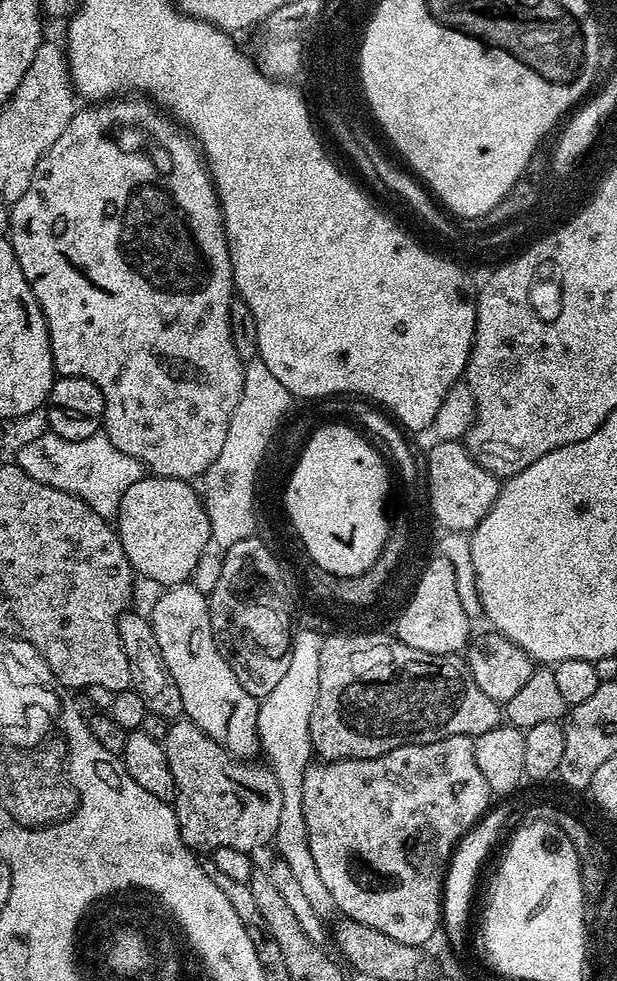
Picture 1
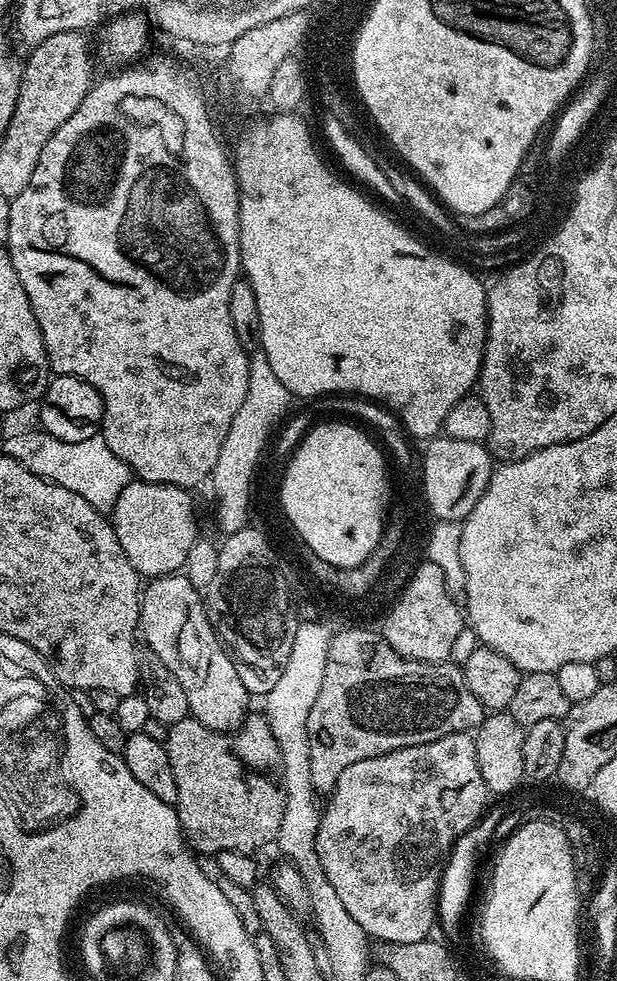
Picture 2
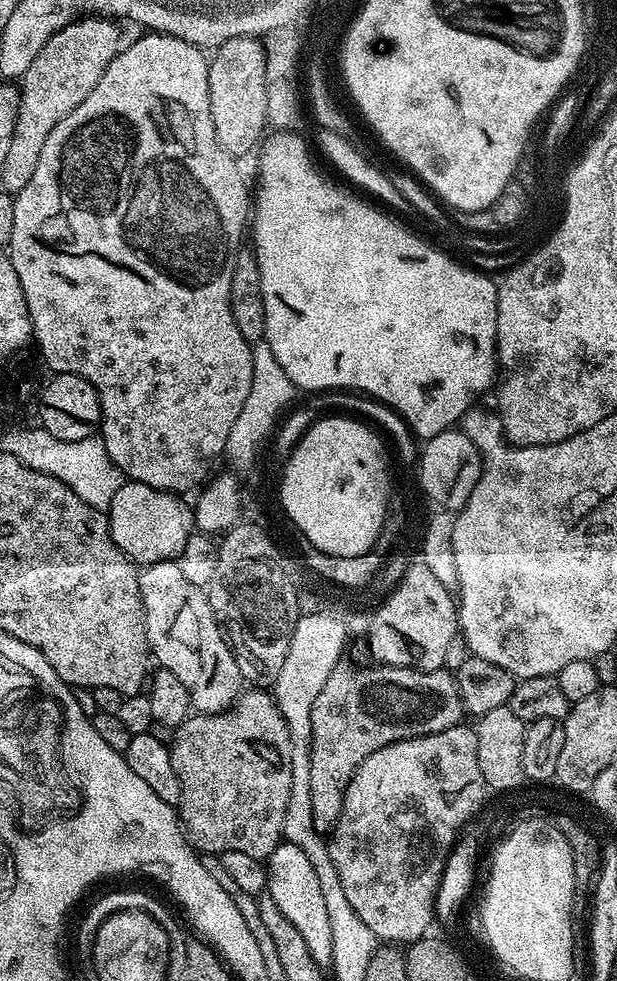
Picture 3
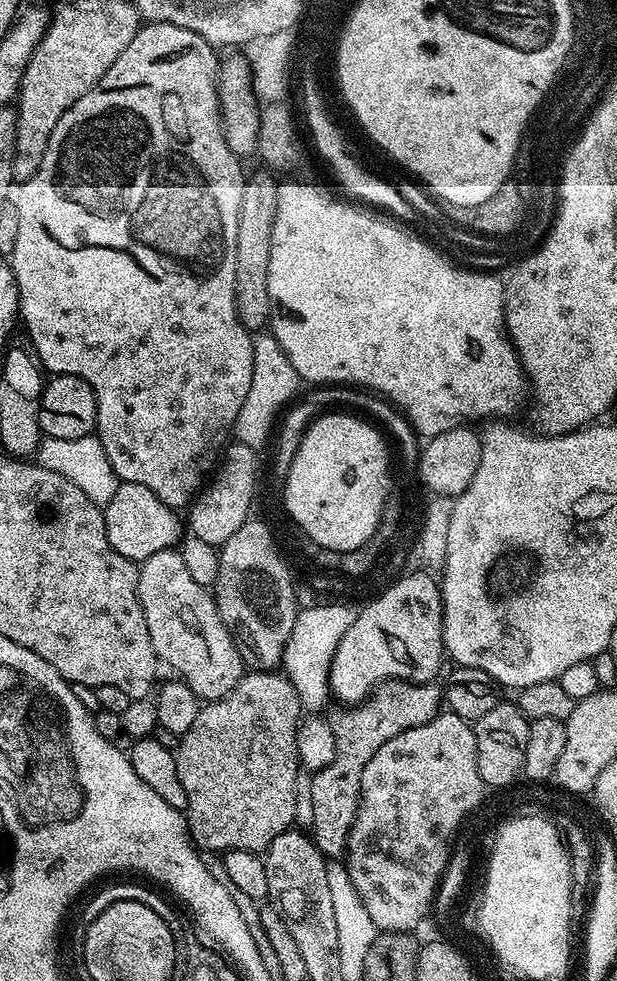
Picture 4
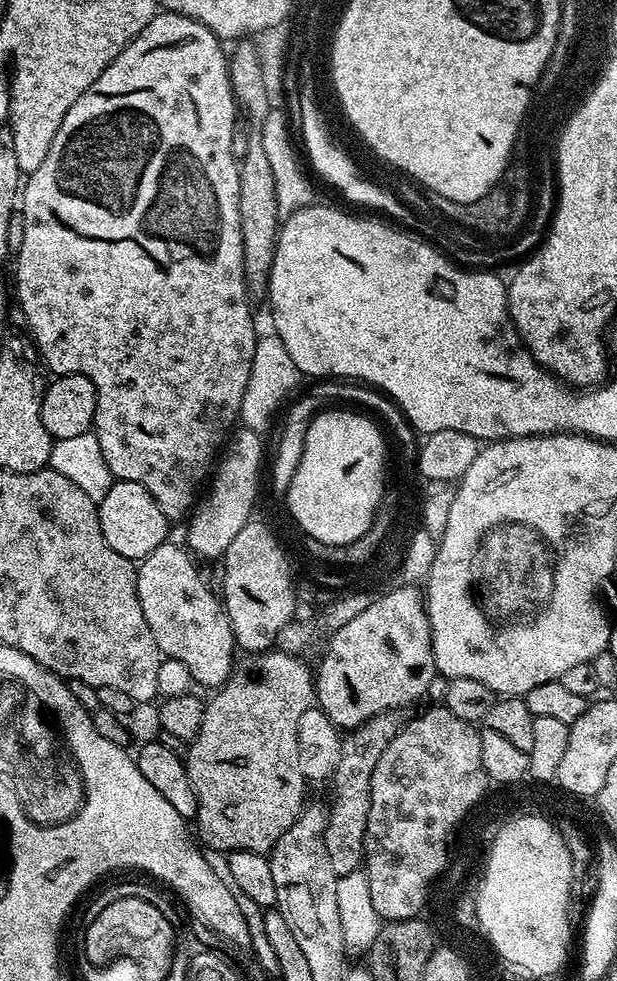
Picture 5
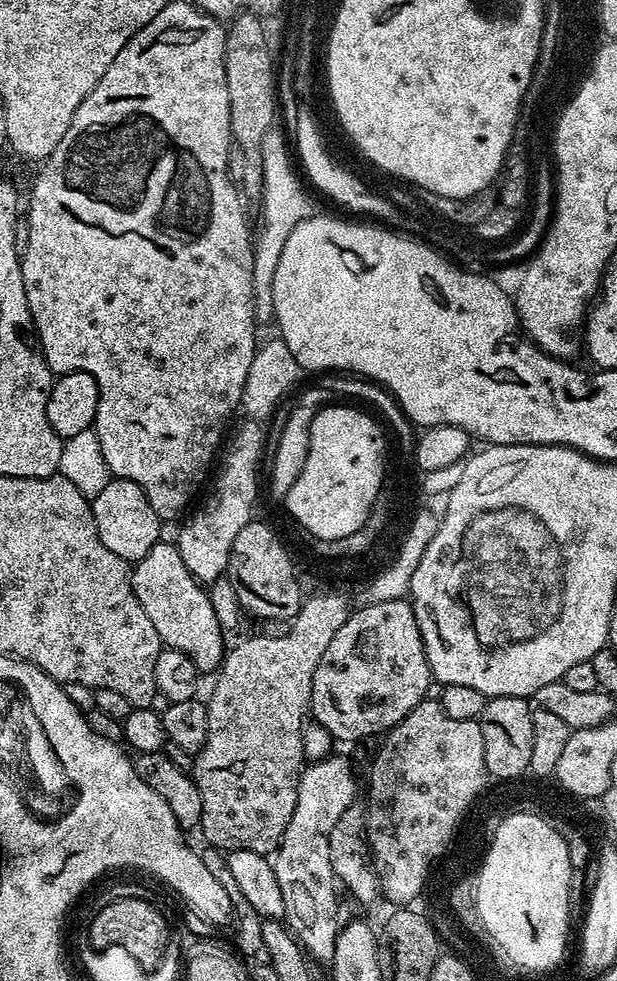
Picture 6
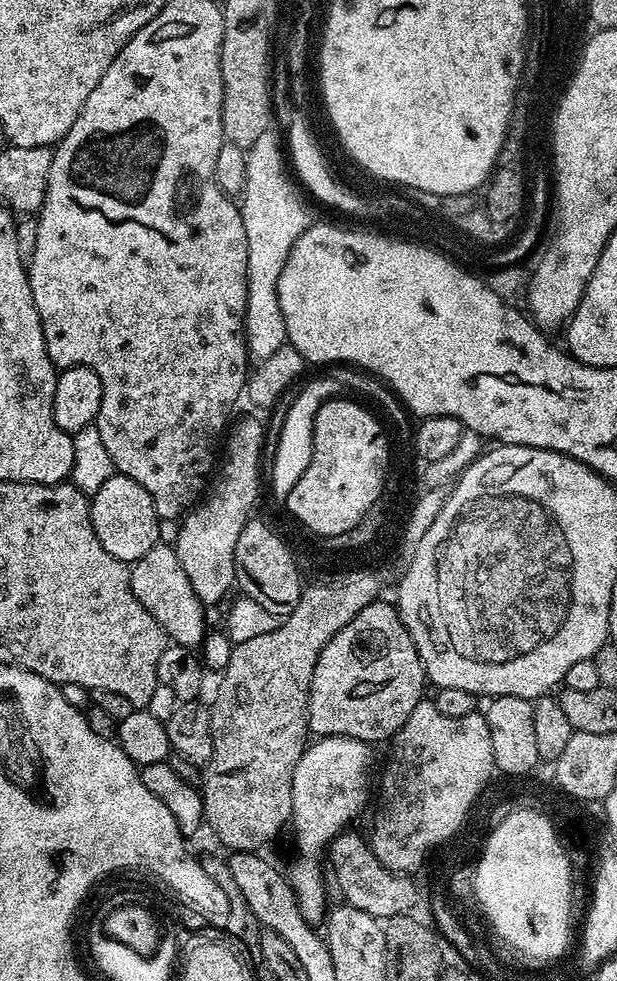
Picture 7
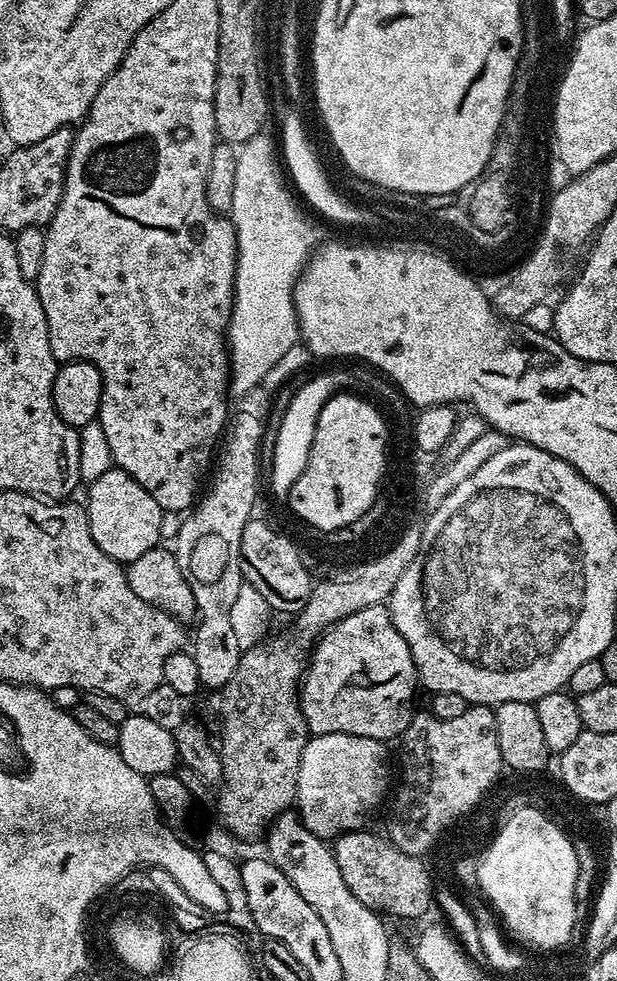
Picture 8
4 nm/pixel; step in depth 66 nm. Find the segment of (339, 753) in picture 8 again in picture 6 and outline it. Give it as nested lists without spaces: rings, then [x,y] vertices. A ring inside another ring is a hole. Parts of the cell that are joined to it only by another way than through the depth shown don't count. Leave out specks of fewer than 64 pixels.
[[[328,756],[317,764],[310,764],[301,771],[298,802],[294,806],[294,814],[290,814],[290,826],[286,826],[271,862],[282,894],[283,919],[292,929],[292,935],[313,961],[331,962],[342,919],[336,905],[338,881],[330,866],[328,835],[330,830],[334,830],[334,822],[338,822],[344,811],[357,803],[356,776],[352,773],[351,762],[340,756]]]

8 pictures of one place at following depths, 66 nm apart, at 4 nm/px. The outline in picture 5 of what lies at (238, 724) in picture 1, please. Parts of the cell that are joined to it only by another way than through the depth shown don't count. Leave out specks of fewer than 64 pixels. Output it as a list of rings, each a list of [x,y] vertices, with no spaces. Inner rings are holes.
[[[172,543],[158,545],[139,561],[136,570],[138,602],[142,602],[142,614],[146,614],[150,634],[154,634],[154,642],[161,653],[167,659],[169,656],[177,660],[202,687],[215,690],[225,684],[234,671],[232,655],[238,652],[236,639],[232,636],[221,597],[208,589],[187,547],[180,545],[179,548]]]

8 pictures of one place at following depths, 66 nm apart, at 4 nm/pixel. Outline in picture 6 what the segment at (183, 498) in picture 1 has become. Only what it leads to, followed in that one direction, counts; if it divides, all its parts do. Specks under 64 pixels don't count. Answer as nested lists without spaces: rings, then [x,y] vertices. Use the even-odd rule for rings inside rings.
[[[112,479],[102,490],[102,494],[91,497],[94,526],[98,526],[98,538],[102,538],[102,546],[106,550],[114,550],[123,560],[135,562],[142,559],[161,539],[162,521],[154,514],[154,506],[146,498],[146,494],[134,482]]]

